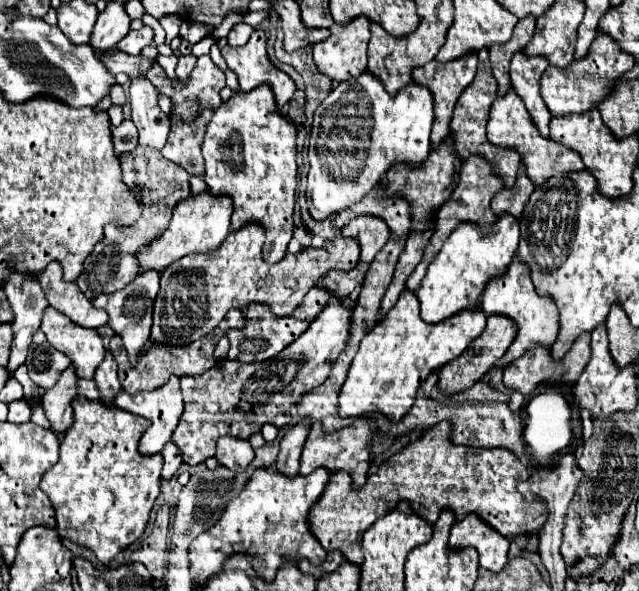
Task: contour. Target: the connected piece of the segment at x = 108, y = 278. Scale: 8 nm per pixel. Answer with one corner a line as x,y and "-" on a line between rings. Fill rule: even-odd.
139,146
133,152
121,154
121,168
123,168
123,182
129,188
141,190
137,198
149,206
149,212
143,214
145,220
135,222
131,228
119,228
115,224
109,224
105,228
105,238
95,246
93,254
85,260
85,268
77,280
77,286
89,300
93,300
99,294
113,294
117,290
123,290
137,276
139,268
135,260
135,252
141,246
159,238
161,232
165,232
165,226
169,226
173,206
179,200
189,198
189,174
181,166
165,160
161,152
157,150
151,150
151,148
145,150
-
119,276
121,276
121,282
117,282

